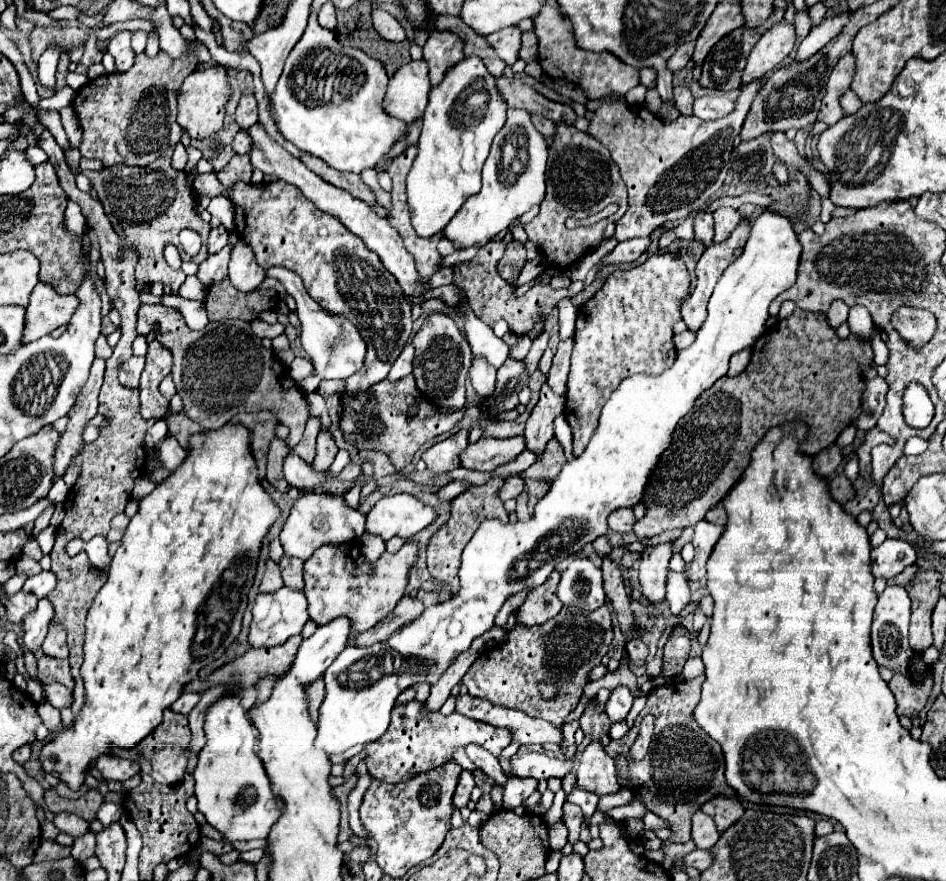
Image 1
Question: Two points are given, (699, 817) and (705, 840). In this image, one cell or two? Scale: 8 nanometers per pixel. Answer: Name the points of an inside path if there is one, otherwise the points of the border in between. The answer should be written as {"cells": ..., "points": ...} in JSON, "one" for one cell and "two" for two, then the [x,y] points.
{"cells":"one","points":[[701,841]]}

